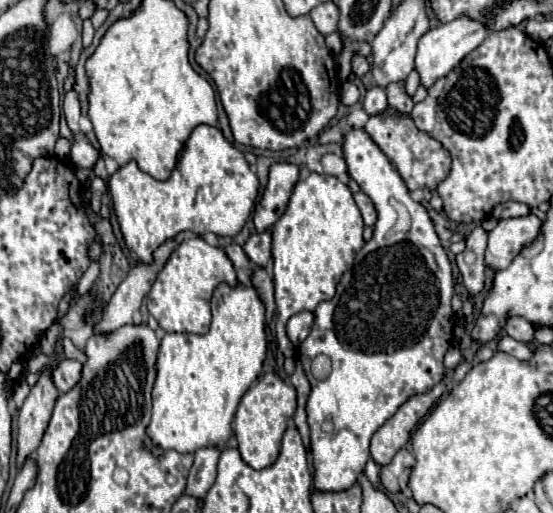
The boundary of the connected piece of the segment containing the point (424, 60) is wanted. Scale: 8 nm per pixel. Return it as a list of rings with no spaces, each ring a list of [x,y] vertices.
[[[458,16],[452,22],[440,24],[436,28],[432,28],[430,32],[426,32],[420,42],[418,42],[418,54],[416,54],[416,70],[420,74],[420,82],[422,86],[430,88],[438,78],[446,76],[454,66],[458,66],[458,62],[470,54],[484,38],[488,36],[488,28],[478,22],[472,20],[470,16]]]

